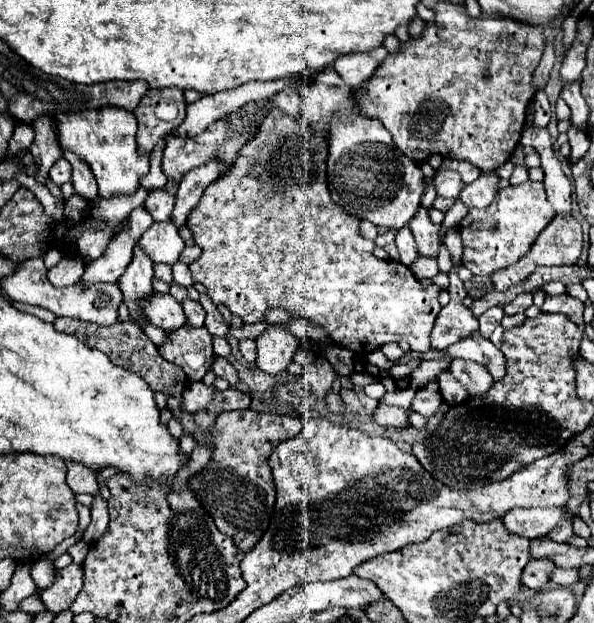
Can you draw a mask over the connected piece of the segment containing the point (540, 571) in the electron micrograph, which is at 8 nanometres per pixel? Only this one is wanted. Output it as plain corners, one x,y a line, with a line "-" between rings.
530,559
526,563
526,569
522,571
522,585
528,589
544,589
548,587
548,575
552,571
552,563
548,563
546,559

